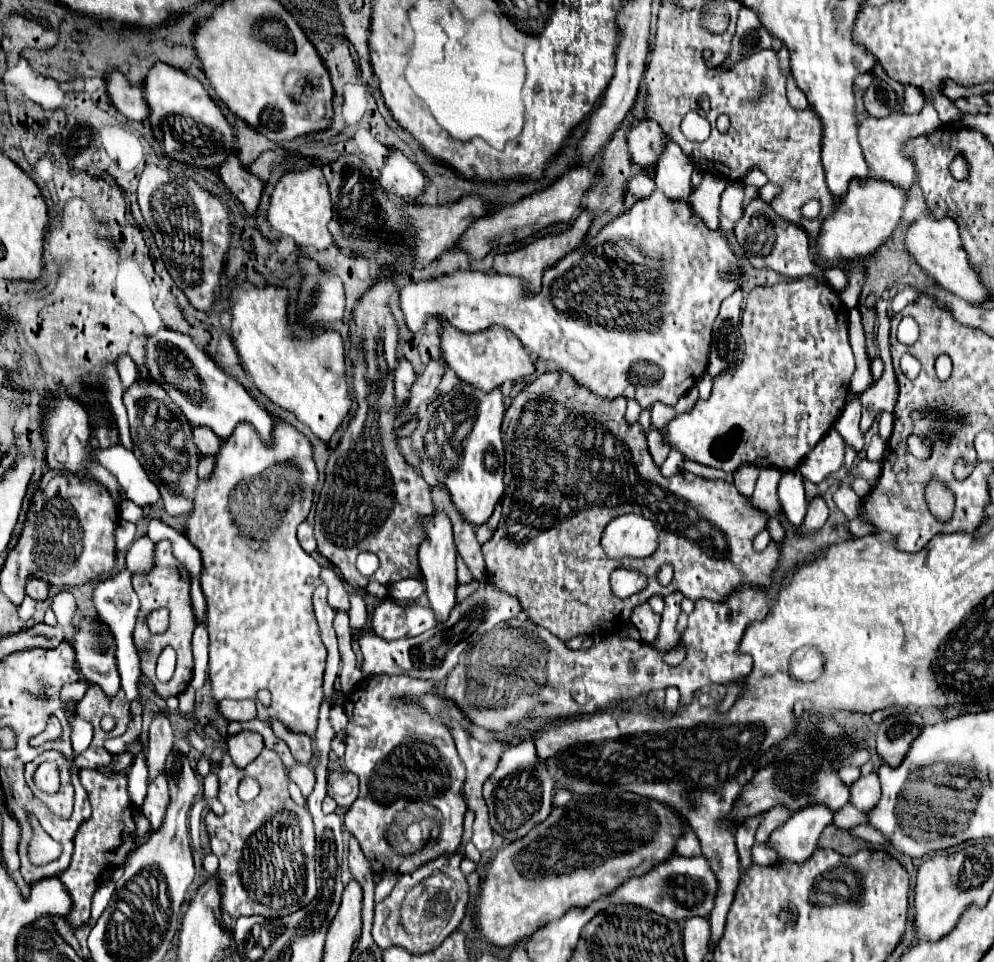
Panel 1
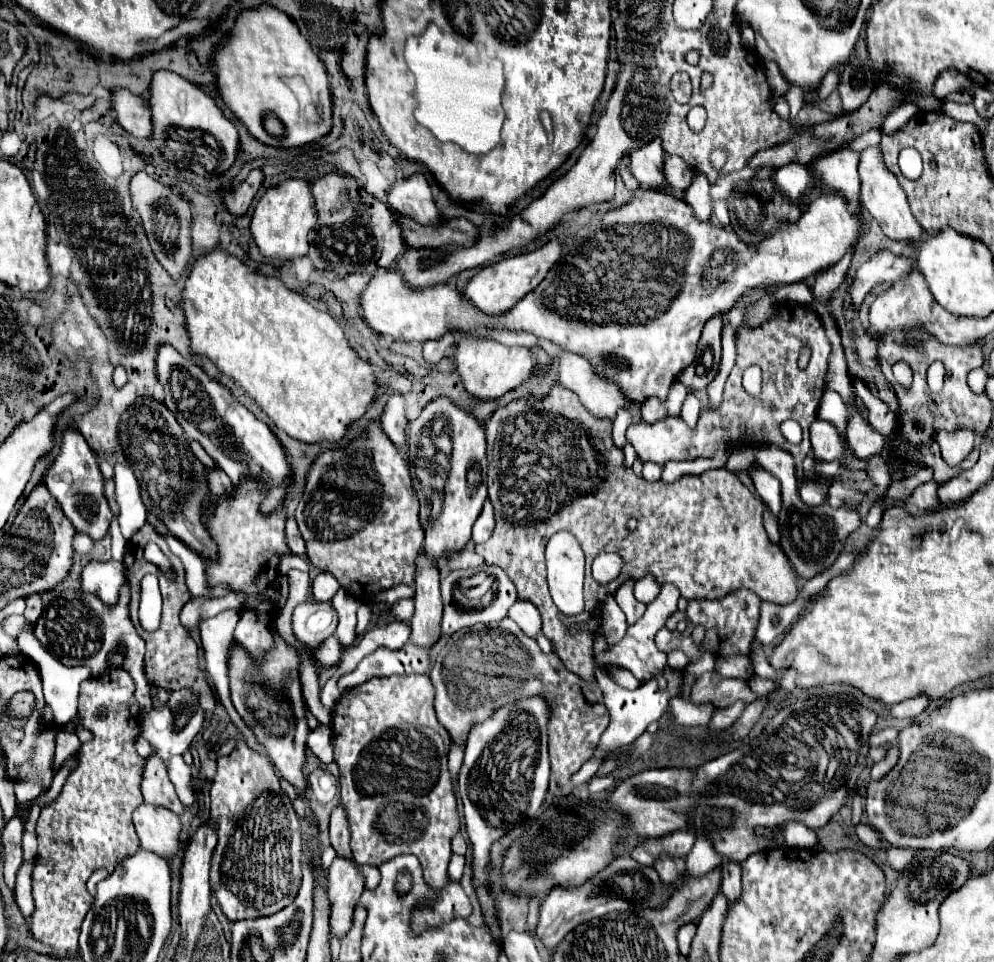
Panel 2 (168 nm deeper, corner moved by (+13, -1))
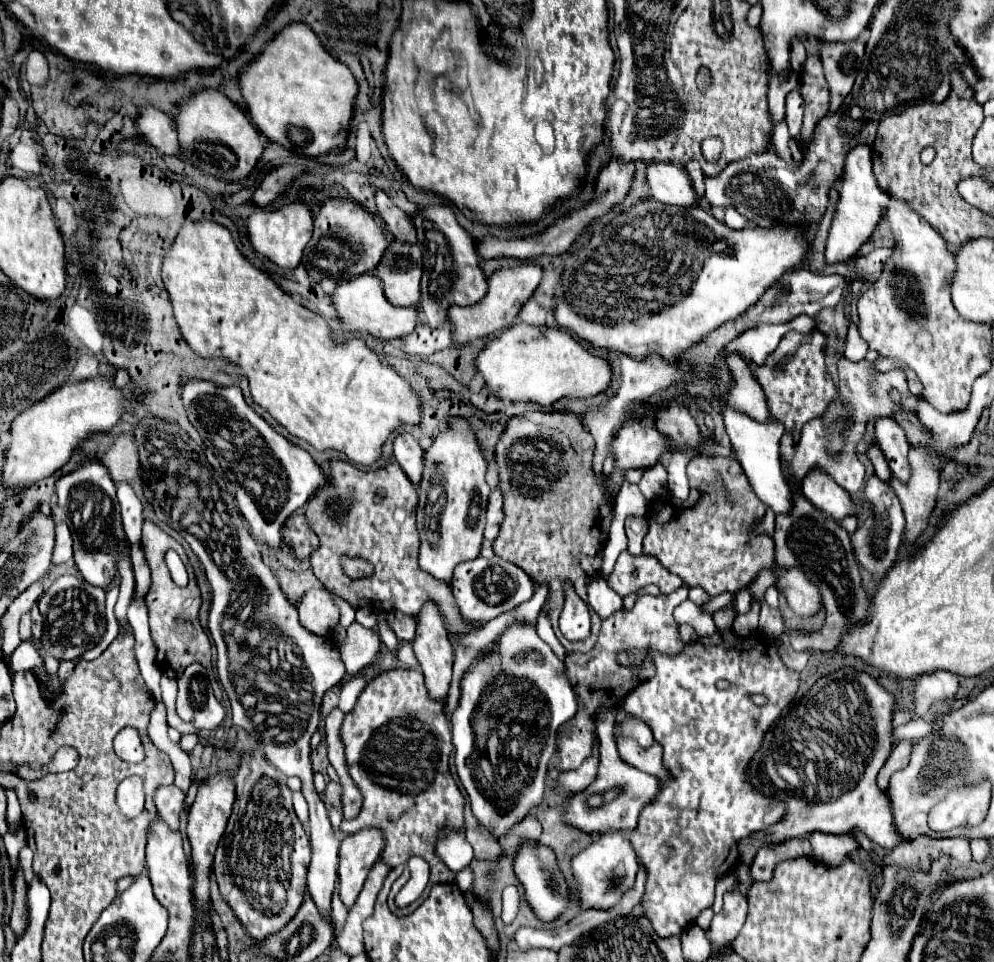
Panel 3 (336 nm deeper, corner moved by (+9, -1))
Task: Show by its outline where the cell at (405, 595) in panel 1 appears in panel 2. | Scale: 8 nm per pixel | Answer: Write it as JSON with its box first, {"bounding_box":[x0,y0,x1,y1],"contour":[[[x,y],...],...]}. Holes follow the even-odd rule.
{"bounding_box":[391,599,414,621],"contour":[[[401,599],[391,609],[393,609],[393,613],[395,613],[395,617],[399,621],[409,621],[414,614],[414,601],[411,601],[411,599]]]}

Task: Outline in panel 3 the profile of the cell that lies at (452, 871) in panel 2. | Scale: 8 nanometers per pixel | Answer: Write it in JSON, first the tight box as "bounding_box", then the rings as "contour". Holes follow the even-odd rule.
{"bounding_box":[435,827,473,873],"contour":[[[449,827],[439,829],[435,843],[437,843],[435,855],[451,873],[461,871],[473,859],[473,847],[465,839],[465,827],[461,827],[461,829],[449,829]]]}

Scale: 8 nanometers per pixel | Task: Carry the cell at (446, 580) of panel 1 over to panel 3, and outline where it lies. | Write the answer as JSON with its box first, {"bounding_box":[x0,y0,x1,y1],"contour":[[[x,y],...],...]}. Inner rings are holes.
{"bounding_box":[413,603,453,701],"contour":[[[427,603],[423,607],[423,611],[417,617],[417,637],[413,641],[413,649],[417,655],[417,661],[421,665],[421,671],[425,675],[425,685],[427,685],[427,693],[431,699],[435,701],[445,701],[447,699],[447,691],[451,685],[451,667],[453,667],[453,647],[449,643],[447,637],[447,629],[443,623],[443,617],[439,615],[439,609],[433,603]]]}

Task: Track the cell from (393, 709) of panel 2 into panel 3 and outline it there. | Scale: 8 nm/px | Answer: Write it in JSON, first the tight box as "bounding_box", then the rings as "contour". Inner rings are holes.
{"bounding_box":[341,669,465,917],"contour":[[[393,669],[375,677],[359,695],[355,709],[345,717],[341,727],[345,743],[347,769],[355,785],[363,793],[363,807],[355,819],[343,819],[341,831],[353,835],[361,829],[379,827],[385,835],[383,859],[397,867],[409,857],[423,857],[431,867],[431,877],[421,896],[399,909],[395,895],[409,881],[409,871],[393,883],[388,896],[388,906],[397,917],[413,913],[427,899],[433,881],[453,881],[435,857],[433,845],[437,831],[443,825],[463,825],[465,799],[449,773],[449,753],[453,749],[451,729],[443,715],[443,703],[429,699],[425,681],[419,669]]]}

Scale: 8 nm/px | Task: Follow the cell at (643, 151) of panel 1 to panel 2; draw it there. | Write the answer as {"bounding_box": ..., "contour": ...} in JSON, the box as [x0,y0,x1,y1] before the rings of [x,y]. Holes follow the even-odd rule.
{"bounding_box":[629,137,665,187],"contour":[[[653,137],[641,149],[629,153],[629,169],[633,177],[647,187],[661,187],[665,181],[663,175],[663,147],[659,137]]]}

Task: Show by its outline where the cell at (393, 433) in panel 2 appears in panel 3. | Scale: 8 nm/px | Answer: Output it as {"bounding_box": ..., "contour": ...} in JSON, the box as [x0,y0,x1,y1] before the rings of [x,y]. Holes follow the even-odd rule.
{"bounding_box":[395,435,423,487],"contour":[[[397,435],[395,439],[395,461],[401,465],[409,481],[417,487],[423,479],[423,449],[421,445],[413,439],[413,435]]]}

